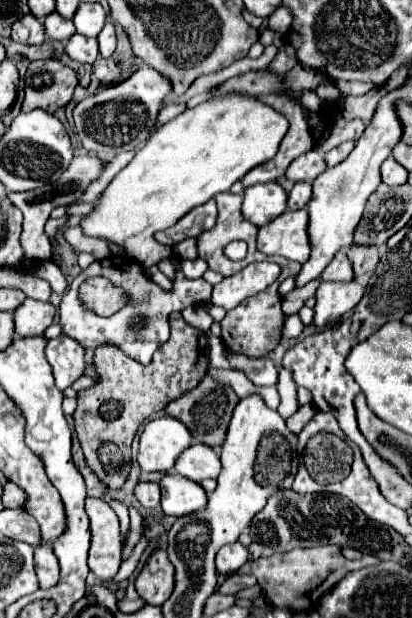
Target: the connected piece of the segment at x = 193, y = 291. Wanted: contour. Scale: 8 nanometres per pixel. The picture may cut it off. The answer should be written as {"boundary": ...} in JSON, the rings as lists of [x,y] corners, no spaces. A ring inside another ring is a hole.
{"boundary":[[[177,254],[171,256],[171,262],[175,264],[175,280],[173,280],[173,290],[167,292],[163,288],[159,288],[149,274],[145,274],[141,264],[129,264],[129,258],[125,256],[111,256],[105,260],[95,260],[85,272],[81,272],[71,288],[67,290],[67,294],[61,300],[59,306],[59,322],[63,324],[63,332],[75,340],[79,340],[79,344],[83,344],[85,348],[95,350],[97,346],[115,346],[119,348],[125,356],[137,360],[139,364],[147,366],[151,362],[153,352],[165,344],[169,340],[169,314],[175,310],[185,310],[187,306],[201,306],[207,304],[211,300],[211,290],[213,286],[205,280],[189,280],[183,276],[183,272],[179,270],[181,258]],[[93,276],[105,276],[109,278],[115,286],[123,288],[123,292],[129,294],[129,306],[125,306],[123,310],[115,312],[113,316],[97,316],[95,312],[87,310],[85,304],[79,298],[79,286]]]}

